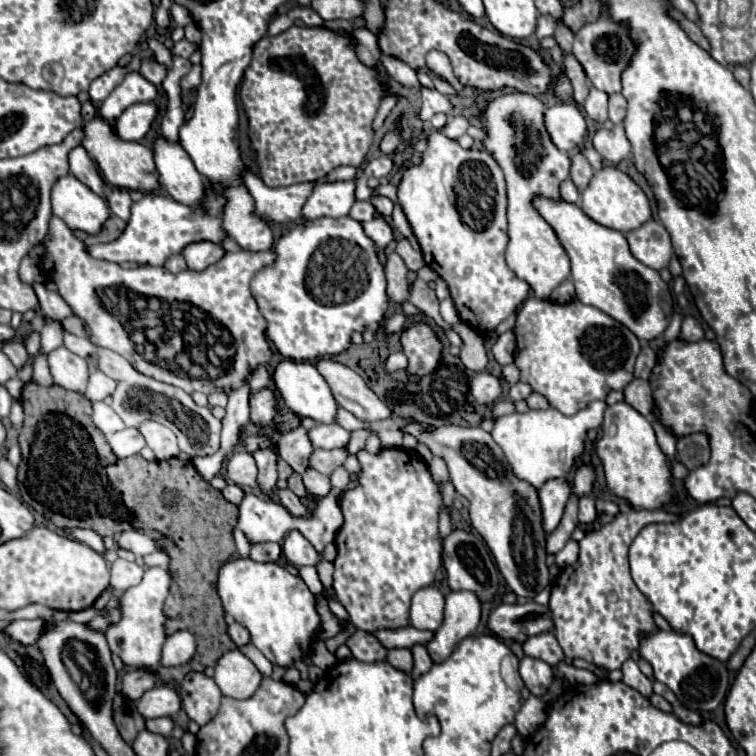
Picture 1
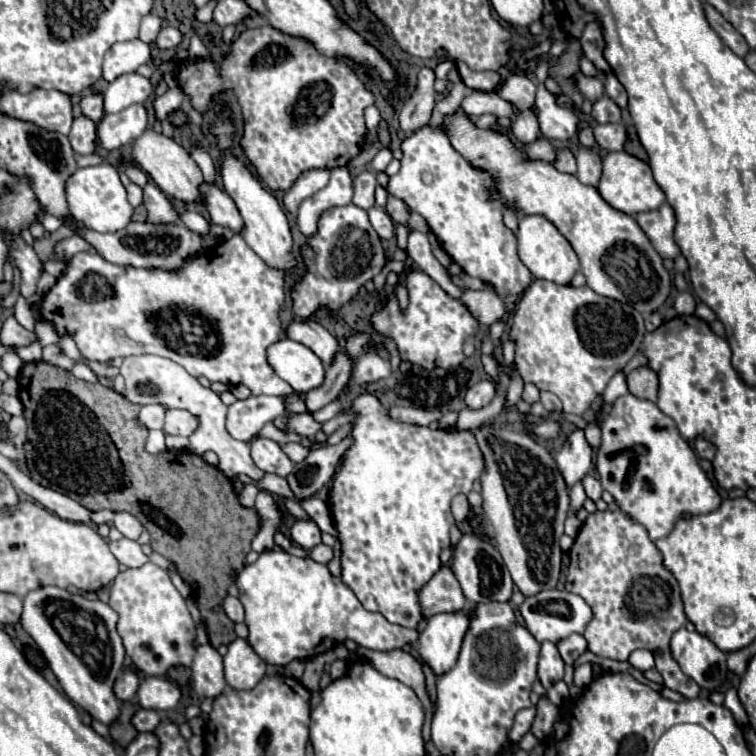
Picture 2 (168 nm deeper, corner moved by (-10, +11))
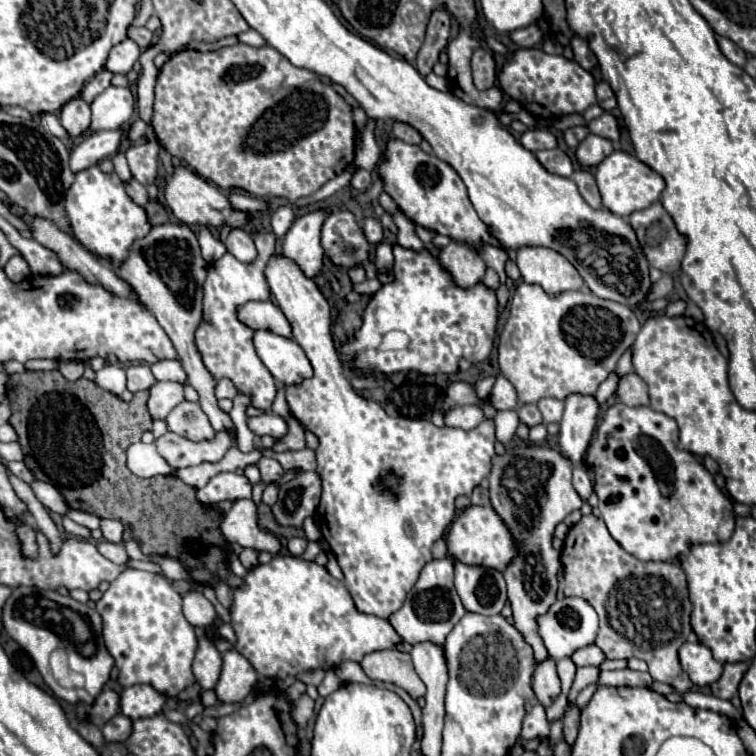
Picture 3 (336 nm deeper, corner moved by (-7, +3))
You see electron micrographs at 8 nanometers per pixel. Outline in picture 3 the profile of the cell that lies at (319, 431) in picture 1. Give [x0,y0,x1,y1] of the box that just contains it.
[249,413,289,439]

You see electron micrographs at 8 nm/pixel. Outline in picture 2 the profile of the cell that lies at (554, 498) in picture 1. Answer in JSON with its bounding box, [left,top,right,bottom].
[554,429,594,487]

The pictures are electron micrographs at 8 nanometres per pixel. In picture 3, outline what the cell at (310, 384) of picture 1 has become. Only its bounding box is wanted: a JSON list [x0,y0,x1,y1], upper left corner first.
[253,331,313,387]

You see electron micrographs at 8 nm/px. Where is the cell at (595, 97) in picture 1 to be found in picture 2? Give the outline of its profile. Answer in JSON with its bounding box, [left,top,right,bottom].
[592,95,622,123]

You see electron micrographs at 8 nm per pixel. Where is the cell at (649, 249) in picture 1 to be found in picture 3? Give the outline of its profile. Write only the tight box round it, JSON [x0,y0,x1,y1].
[629,201,685,275]

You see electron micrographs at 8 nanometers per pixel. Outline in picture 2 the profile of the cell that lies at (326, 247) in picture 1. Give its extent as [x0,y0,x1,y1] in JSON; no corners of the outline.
[294,205,384,319]

